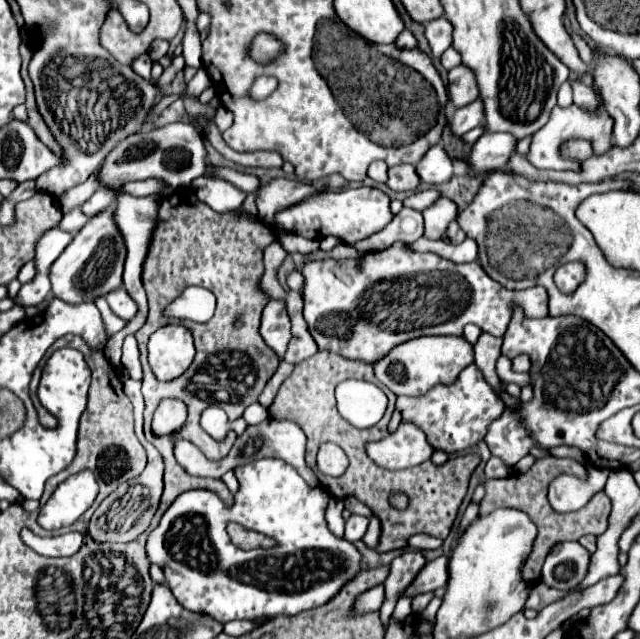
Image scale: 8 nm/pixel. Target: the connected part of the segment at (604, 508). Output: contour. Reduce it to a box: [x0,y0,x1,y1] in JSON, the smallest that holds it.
[479,457,611,585]

